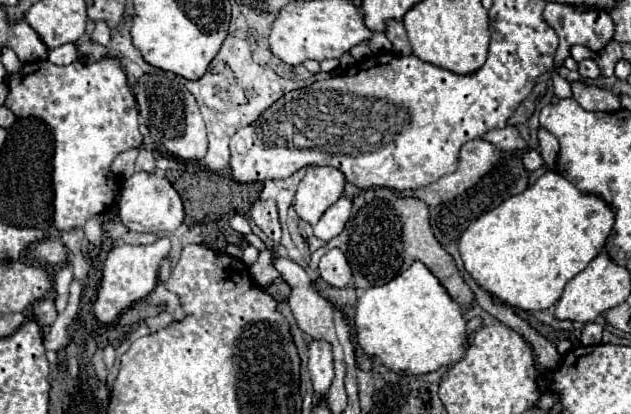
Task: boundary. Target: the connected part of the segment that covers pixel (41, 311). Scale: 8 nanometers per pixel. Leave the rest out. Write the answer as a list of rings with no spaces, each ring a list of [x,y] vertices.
[[[40,300],[34,304],[34,316],[40,324],[52,324],[56,320],[56,308],[54,308],[54,300]]]

